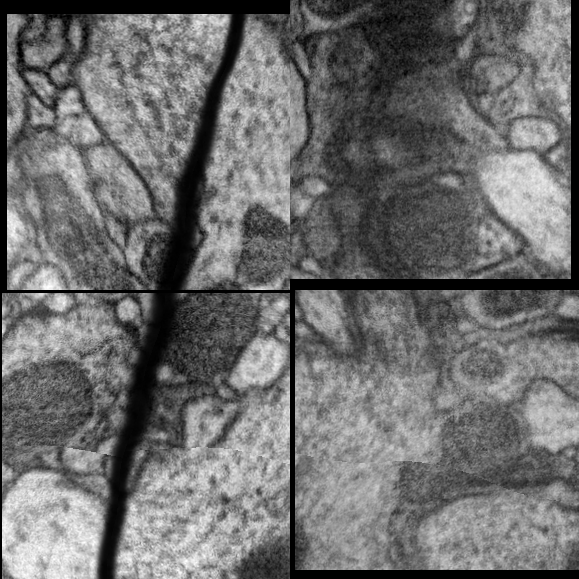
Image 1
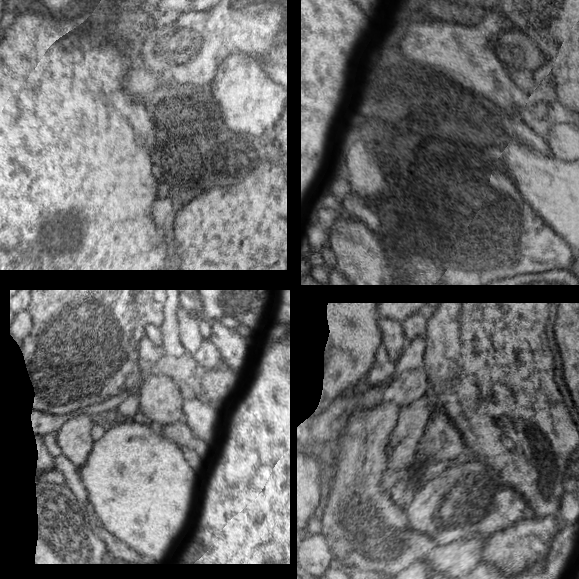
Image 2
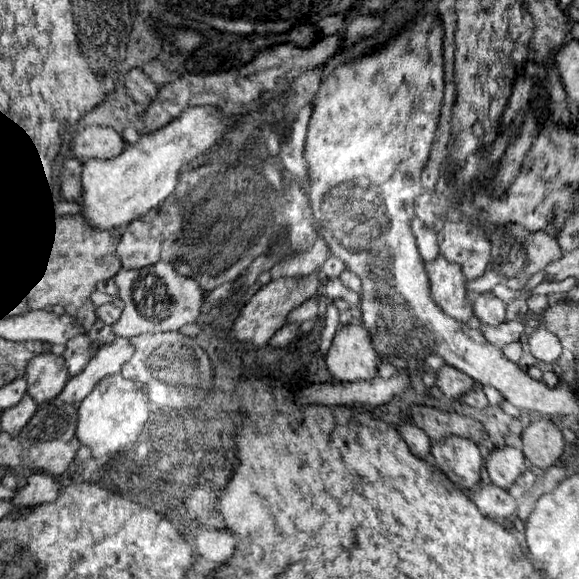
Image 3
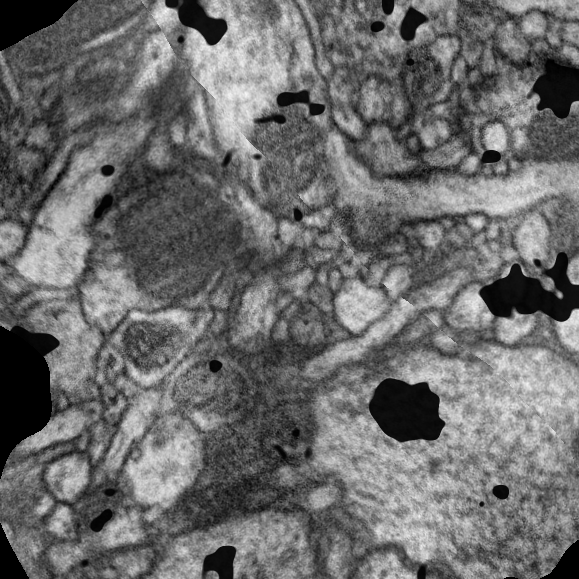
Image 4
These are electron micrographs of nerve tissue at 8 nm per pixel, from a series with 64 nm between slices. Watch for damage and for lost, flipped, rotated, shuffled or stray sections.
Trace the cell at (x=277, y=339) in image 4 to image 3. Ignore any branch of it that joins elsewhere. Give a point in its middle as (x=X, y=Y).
(x=284, y=335)

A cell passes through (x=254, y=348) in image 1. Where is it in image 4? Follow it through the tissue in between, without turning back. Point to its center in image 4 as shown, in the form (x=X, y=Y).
(x=358, y=307)

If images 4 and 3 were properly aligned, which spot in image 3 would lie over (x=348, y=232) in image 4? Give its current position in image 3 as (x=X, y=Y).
(x=377, y=314)

